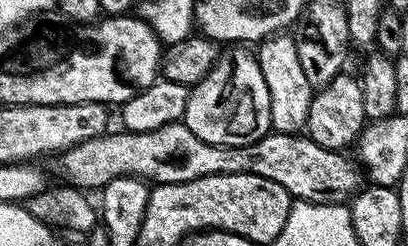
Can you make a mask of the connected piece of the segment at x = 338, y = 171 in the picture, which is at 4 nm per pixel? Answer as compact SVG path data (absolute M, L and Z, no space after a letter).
M180 121L161 125L149 133L116 130L116 135L104 133L68 151L54 156L55 171L64 184L75 189L102 189L117 177L133 173L136 179L157 183L197 181L197 177L221 173L253 173L266 177L285 188L292 198L313 204L348 202L362 188L365 175L360 164L347 159L342 152L325 149L306 135L268 132L265 138L247 146L223 147L201 141L193 129Z

